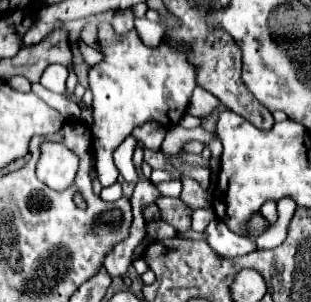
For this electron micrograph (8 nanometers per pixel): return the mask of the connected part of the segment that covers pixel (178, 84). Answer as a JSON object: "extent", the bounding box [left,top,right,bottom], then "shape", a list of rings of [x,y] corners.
{"extent":[88,21,196,187],"shape":[[[106,21],[98,25],[98,45],[104,59],[90,67],[88,83],[94,93],[92,137],[96,169],[102,187],[106,187],[116,183],[120,175],[110,155],[136,127],[156,121],[170,129],[182,119],[196,87],[196,65],[190,63],[190,47],[170,47],[166,41],[158,47],[146,47],[136,29],[118,35]]]}

